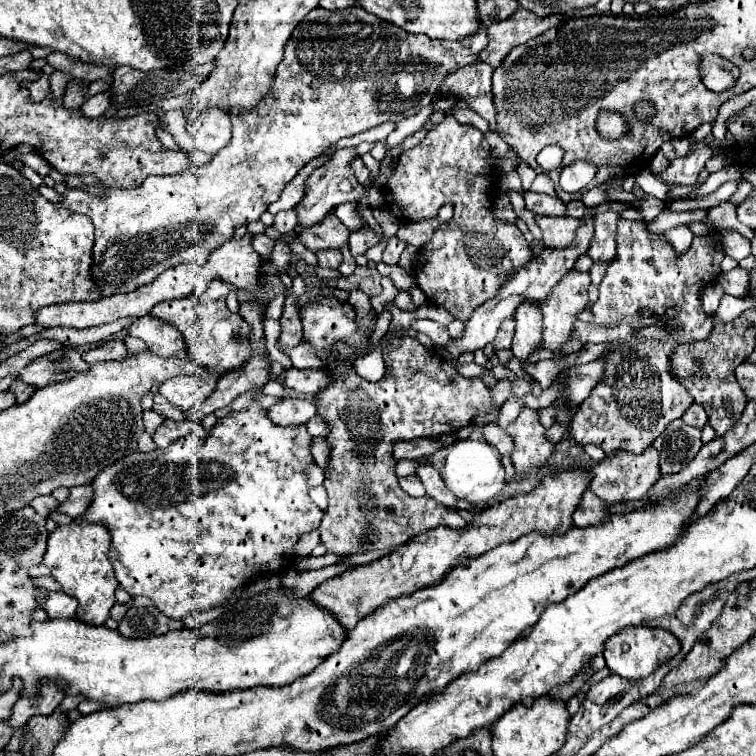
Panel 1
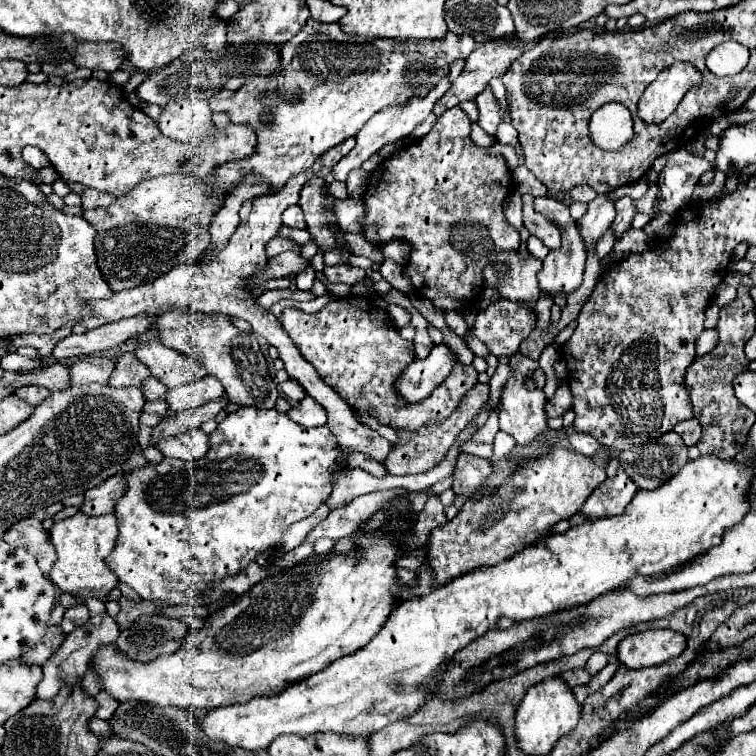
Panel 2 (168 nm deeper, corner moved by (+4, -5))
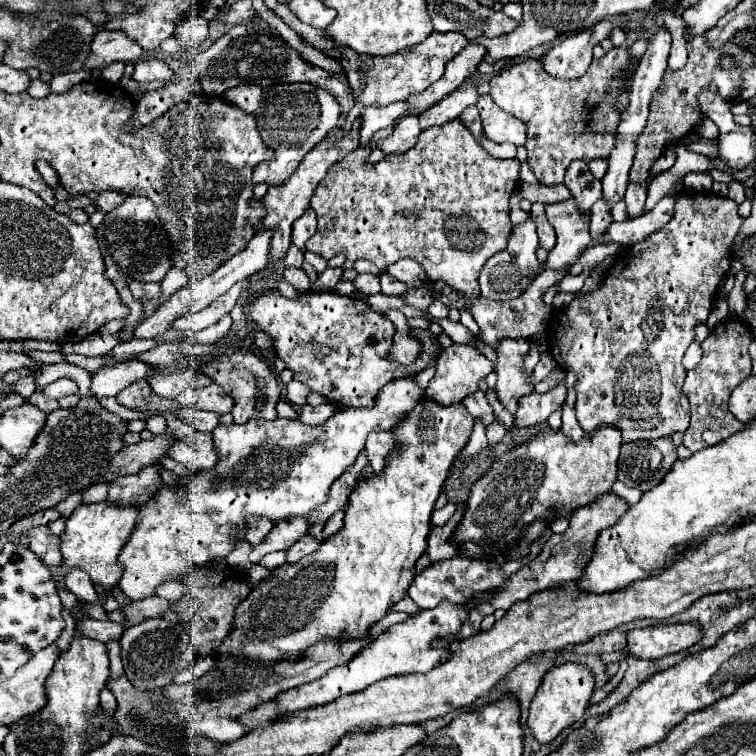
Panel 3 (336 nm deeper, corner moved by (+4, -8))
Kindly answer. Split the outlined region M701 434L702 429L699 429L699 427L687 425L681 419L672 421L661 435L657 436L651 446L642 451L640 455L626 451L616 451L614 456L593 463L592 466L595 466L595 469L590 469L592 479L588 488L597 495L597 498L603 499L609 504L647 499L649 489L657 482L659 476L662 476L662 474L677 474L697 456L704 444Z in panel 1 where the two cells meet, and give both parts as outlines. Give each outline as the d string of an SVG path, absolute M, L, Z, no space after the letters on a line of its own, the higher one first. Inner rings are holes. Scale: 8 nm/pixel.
M681 419L669 423L652 443L660 455L661 474L677 474L683 470L703 446L701 434L702 429Z
M651 444L640 455L626 451L616 451L614 456L605 458L603 461L593 463L595 469L590 469L592 479L589 489L597 498L603 499L609 504L631 502L636 499L647 499L649 489L662 476L660 470L660 455L658 449Z

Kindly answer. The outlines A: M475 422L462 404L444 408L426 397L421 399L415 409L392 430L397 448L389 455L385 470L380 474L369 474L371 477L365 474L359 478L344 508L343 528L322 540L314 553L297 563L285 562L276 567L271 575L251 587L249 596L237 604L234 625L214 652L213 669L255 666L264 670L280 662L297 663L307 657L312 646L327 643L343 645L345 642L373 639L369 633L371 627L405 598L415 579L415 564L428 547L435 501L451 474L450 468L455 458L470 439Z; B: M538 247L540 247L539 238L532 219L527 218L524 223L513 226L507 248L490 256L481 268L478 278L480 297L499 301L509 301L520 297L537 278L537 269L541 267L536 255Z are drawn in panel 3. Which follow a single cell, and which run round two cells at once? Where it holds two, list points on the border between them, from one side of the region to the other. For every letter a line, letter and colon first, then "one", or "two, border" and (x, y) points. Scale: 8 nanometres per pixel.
A: one
B: one

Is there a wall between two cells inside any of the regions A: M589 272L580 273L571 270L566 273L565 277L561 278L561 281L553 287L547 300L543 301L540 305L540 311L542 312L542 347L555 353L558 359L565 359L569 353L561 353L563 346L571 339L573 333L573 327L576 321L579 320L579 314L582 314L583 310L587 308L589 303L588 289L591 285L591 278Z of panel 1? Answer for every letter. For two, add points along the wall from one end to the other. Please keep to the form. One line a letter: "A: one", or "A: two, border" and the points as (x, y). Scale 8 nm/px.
A: one

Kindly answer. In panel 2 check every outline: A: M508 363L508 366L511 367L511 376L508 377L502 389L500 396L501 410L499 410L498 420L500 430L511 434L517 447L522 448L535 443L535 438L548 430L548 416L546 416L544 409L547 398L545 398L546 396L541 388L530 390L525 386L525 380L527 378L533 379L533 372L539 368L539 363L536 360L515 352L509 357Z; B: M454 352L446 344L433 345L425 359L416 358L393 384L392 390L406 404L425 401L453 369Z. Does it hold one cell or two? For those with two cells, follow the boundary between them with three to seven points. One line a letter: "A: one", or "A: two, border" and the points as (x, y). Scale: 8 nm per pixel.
A: one
B: one

